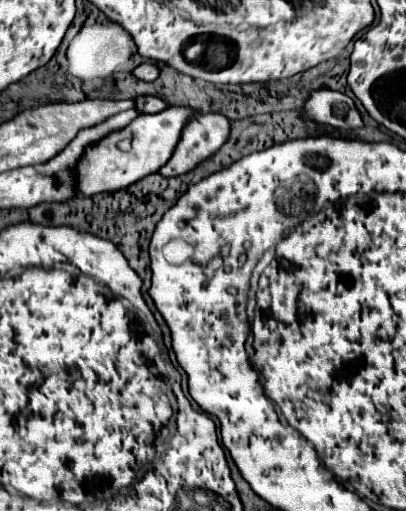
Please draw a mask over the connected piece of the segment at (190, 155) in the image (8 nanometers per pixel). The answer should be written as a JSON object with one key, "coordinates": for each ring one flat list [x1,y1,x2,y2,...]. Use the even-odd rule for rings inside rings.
{"coordinates":[[198,114,186,122,172,158,162,166,162,176,180,176,214,154,226,140,230,122,222,114]]}

